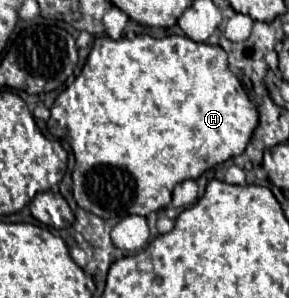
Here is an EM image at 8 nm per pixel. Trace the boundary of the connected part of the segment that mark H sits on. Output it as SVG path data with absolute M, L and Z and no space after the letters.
M142 34L118 42L108 36L98 38L80 76L56 98L50 112L48 132L66 140L76 156L74 200L104 220L164 210L178 182L196 180L208 168L240 156L258 126L258 110L230 72L228 54L220 46L198 44L186 36L156 40Z

